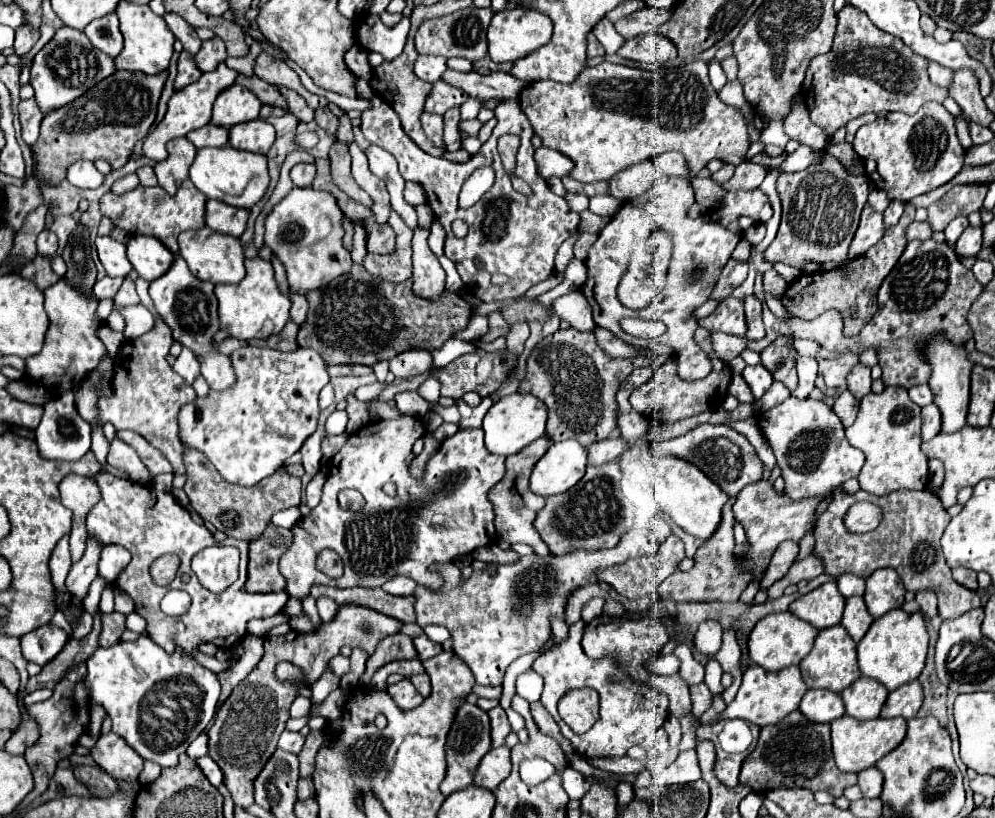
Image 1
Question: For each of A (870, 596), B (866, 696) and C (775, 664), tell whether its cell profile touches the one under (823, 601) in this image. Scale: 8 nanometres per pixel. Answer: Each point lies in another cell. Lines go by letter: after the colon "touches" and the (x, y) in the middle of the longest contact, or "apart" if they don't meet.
A: apart
B: apart
C: touches (804, 619)

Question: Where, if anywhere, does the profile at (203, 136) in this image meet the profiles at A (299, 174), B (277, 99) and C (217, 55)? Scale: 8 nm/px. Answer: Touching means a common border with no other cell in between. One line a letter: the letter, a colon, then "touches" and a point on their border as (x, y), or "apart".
A: apart
B: apart
C: apart

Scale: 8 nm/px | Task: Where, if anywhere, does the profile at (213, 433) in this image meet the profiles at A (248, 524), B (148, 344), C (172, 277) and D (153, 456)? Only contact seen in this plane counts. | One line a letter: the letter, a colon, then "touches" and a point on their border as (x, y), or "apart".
A: touches (222, 475)
B: touches (177, 422)
C: touches (233, 380)
D: apart

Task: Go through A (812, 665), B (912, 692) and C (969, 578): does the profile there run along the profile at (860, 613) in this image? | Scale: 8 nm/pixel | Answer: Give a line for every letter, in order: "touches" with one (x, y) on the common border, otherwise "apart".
A: touches (848, 633)
B: apart
C: apart

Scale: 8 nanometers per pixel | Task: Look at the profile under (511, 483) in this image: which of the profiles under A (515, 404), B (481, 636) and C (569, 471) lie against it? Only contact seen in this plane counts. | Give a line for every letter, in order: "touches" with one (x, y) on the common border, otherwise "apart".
A: touches (526, 446)
B: touches (542, 556)
C: touches (532, 471)

